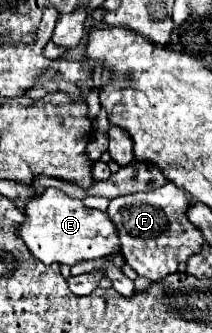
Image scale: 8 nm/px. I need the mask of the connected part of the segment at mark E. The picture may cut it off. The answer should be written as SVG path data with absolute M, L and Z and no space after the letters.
M46 189L28 203L24 213L26 223L20 225L20 237L28 245L30 253L46 265L56 261L72 267L80 261L104 259L122 251L118 231L104 211L90 209L80 199L72 199L58 189Z

